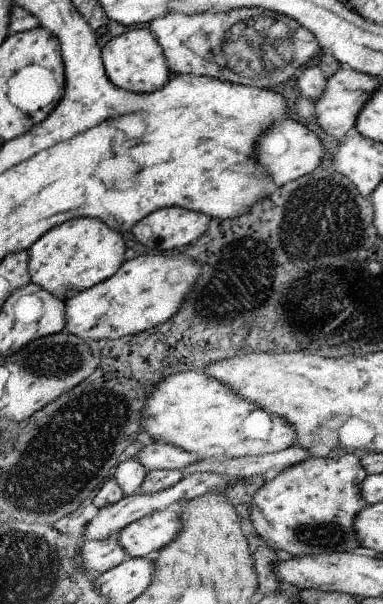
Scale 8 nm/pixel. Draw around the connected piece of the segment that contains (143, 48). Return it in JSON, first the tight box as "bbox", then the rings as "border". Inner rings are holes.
{"bbox":[102,26,168,94],"border":[[[148,26],[128,28],[118,38],[106,42],[102,46],[102,60],[108,80],[112,80],[112,84],[116,84],[118,88],[124,88],[134,94],[154,94],[156,90],[164,88],[164,82],[168,80],[168,62]]]}

